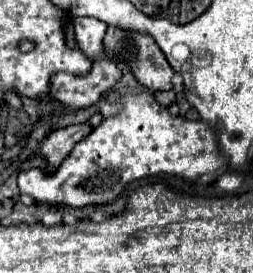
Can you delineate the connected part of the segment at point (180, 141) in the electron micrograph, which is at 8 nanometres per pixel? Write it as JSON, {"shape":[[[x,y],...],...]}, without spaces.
{"shape":[[[151,91],[139,95],[109,94],[110,101],[123,101],[123,111],[115,119],[105,119],[85,139],[75,143],[53,175],[43,175],[40,168],[21,171],[17,177],[21,195],[31,195],[35,203],[45,205],[89,207],[113,203],[137,179],[173,175],[187,183],[197,183],[203,175],[215,177],[227,171],[227,161],[217,149],[217,137],[205,121],[171,117],[167,107],[153,99]]]}

